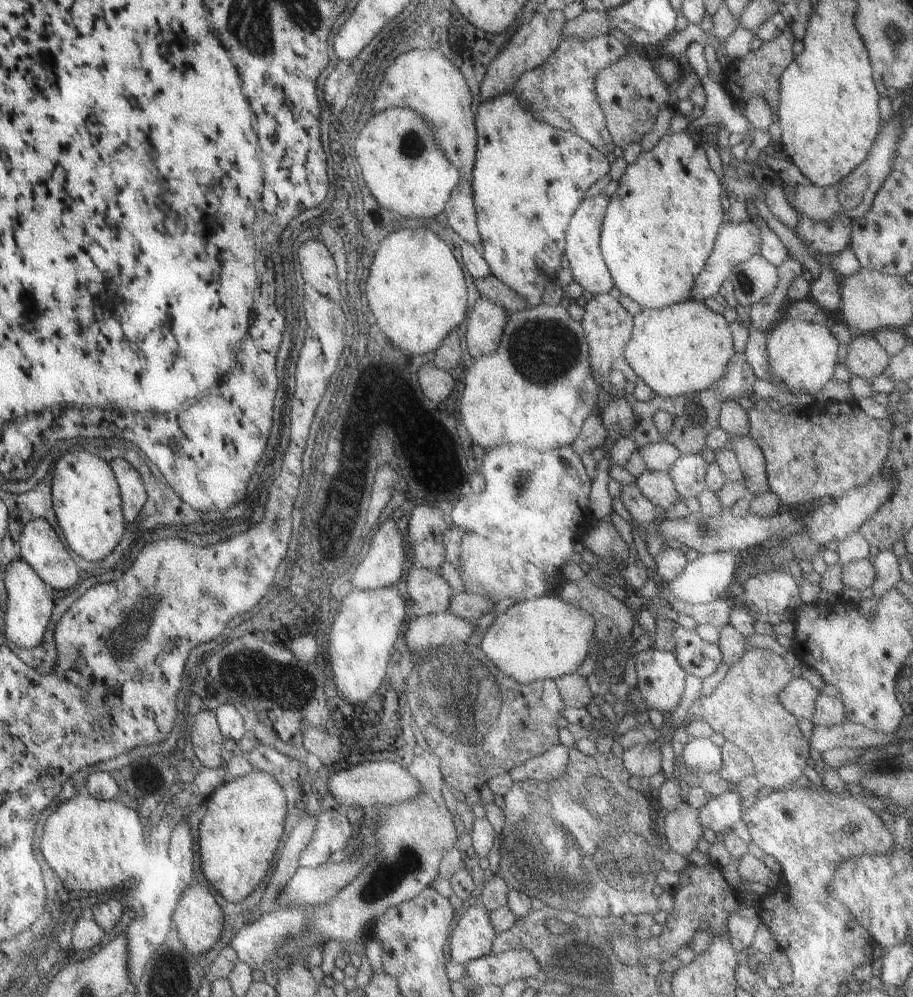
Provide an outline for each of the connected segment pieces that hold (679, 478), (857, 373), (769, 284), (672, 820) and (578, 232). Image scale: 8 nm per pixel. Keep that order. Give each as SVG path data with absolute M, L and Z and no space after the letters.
M699 453L679 455L668 468L668 475L679 498L693 498L705 490L704 474L708 463Z
M854 333L851 342L847 344L847 353L843 361L845 369L851 377L862 379L873 378L881 374L887 366L890 356L875 342L872 333Z
M753 254L733 266L728 279L736 298L736 306L749 307L777 288L777 268L760 254Z
M682 802L664 818L663 834L666 843L669 850L677 852L679 856L687 856L701 836L701 824L697 822L697 812L698 810L691 808L689 803Z
M599 193L593 198L583 198L570 217L564 235L564 253L569 262L569 272L574 282L592 295L605 294L613 286L609 271L603 262L598 240L605 208L609 199Z

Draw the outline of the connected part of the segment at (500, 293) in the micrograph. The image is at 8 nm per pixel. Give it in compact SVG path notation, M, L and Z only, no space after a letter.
M485 276L485 278L479 278L479 280L475 278L473 284L475 284L479 296L494 302L501 308L505 308L508 313L520 311L525 306L524 298L515 294L511 288L504 286L494 276Z

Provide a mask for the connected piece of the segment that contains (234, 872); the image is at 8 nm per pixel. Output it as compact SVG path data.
M252 768L243 776L226 779L205 800L203 818L197 828L200 870L210 887L227 902L243 902L273 867L283 834L285 802L283 788L277 780L258 768Z

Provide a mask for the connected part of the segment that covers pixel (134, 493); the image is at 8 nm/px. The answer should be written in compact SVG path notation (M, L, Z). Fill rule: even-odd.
M109 460L107 462L117 488L119 488L119 498L121 498L121 512L127 523L133 522L141 504L145 502L145 490L139 480L139 474L125 462L125 460Z

